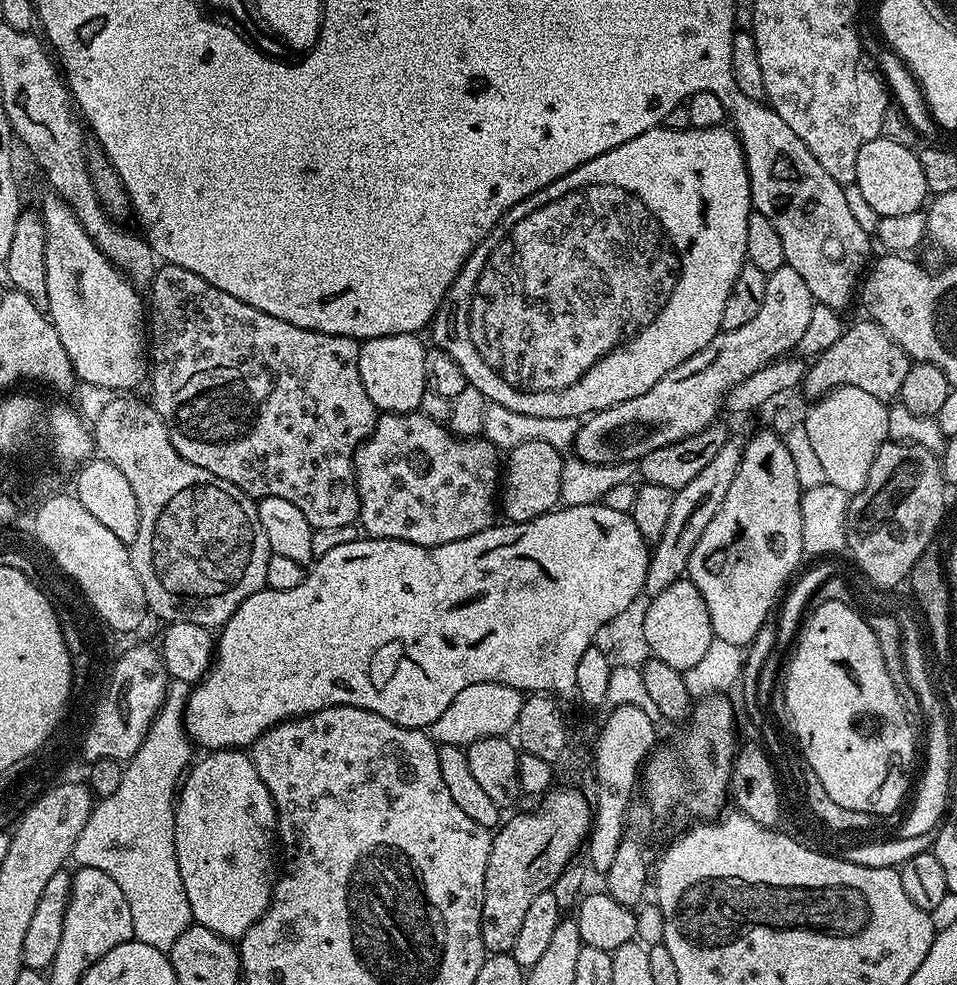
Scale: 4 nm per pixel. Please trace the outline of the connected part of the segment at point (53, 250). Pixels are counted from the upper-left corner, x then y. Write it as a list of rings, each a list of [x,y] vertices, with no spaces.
[[[48,194],[42,215],[46,230],[46,312],[58,330],[58,338],[62,338],[62,346],[66,346],[66,354],[70,354],[77,381],[106,386],[114,394],[136,390],[143,380],[145,383],[150,372],[150,360],[146,355],[146,304],[140,301],[141,293],[112,265],[106,254],[94,246],[90,234],[82,230],[70,206],[59,196]]]

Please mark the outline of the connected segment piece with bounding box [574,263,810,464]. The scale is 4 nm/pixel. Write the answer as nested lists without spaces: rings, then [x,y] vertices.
[[[784,263],[778,270],[768,273],[766,298],[762,298],[762,310],[758,310],[758,314],[754,314],[754,318],[746,322],[746,326],[738,326],[738,330],[721,330],[701,352],[670,370],[670,374],[666,374],[658,382],[654,382],[654,386],[646,390],[646,394],[630,398],[601,412],[593,412],[576,431],[575,451],[591,464],[632,464],[639,462],[659,447],[682,442],[691,435],[711,428],[717,423],[716,415],[719,414],[720,408],[722,412],[728,399],[728,391],[734,385],[758,369],[765,368],[773,360],[787,357],[795,349],[802,334],[806,334],[806,326],[810,326],[809,311],[810,297],[806,290],[806,282],[802,282],[798,270]]]

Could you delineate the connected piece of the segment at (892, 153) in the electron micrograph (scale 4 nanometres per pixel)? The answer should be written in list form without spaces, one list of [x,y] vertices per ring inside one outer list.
[[[883,138],[866,142],[866,146],[858,150],[855,186],[862,190],[867,205],[875,210],[879,217],[914,214],[925,207],[930,196],[919,155],[913,149],[898,146],[898,142],[890,142]]]

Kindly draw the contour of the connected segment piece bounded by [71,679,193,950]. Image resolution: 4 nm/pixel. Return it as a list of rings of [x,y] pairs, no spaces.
[[[169,679],[168,692],[164,695],[164,707],[154,718],[136,755],[124,764],[122,786],[118,786],[114,794],[103,797],[93,807],[86,826],[82,826],[82,834],[78,834],[71,854],[71,859],[77,860],[75,863],[79,867],[102,870],[102,874],[110,874],[110,878],[118,882],[130,906],[130,918],[134,922],[134,939],[146,942],[146,946],[165,950],[172,949],[178,934],[185,932],[189,924],[193,923],[190,902],[182,886],[182,874],[178,874],[178,858],[174,850],[174,797],[182,780],[182,768],[180,772],[179,764],[180,759],[190,755],[193,748],[188,732],[184,729],[184,708],[188,704],[189,691],[190,685],[186,682]]]

